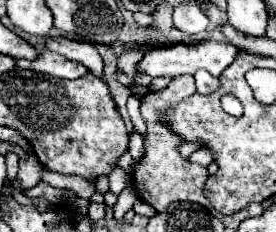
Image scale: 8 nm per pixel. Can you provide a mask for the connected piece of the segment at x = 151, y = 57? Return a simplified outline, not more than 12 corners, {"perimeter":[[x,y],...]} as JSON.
{"perimeter":[[202,41],[146,51],[136,71],[148,77],[218,77],[236,47]]}

